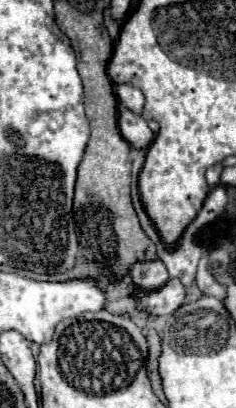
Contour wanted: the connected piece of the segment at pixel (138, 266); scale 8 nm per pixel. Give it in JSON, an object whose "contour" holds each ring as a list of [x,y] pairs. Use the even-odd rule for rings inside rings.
{"contour":[[[159,259],[149,263],[135,263],[131,267],[131,281],[137,289],[157,291],[161,289],[161,285],[165,285],[165,281],[169,281],[169,273]]]}

